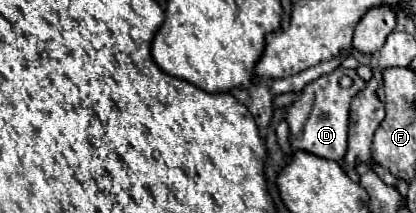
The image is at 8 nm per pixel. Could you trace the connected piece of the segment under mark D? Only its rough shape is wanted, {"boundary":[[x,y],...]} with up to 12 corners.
{"boundary":[[355,70],[311,82],[315,104],[295,150],[341,162],[349,104],[365,88]]}

